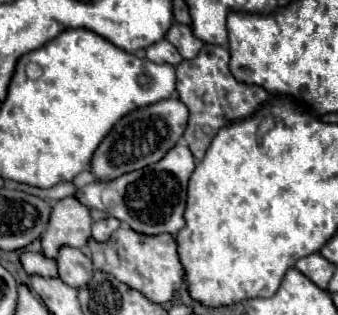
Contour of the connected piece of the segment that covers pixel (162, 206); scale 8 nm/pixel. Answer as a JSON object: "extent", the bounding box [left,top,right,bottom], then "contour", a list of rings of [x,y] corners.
{"extent":[74,142,196,234],"contour":[[[178,142],[176,148],[170,148],[160,162],[150,164],[140,172],[128,172],[112,182],[92,182],[88,186],[82,186],[74,192],[74,198],[88,208],[102,210],[118,218],[120,222],[126,222],[136,232],[176,234],[186,224],[184,222],[186,188],[194,166],[196,162],[190,148],[184,142]]]}

